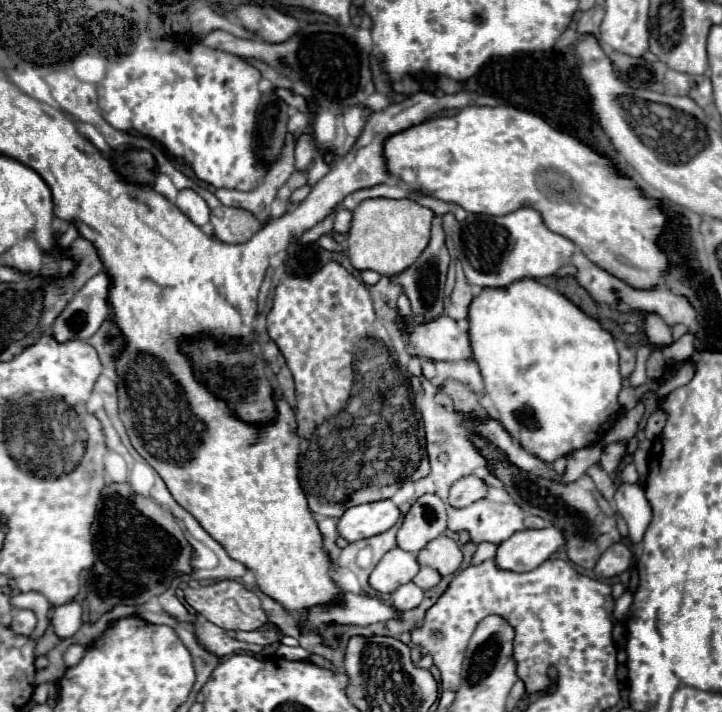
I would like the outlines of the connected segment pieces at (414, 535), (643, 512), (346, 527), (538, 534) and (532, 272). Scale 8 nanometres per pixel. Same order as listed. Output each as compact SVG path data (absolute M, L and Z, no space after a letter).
M425 494L413 502L399 532L397 544L403 550L419 552L447 528L447 504L435 494Z
M621 484L615 492L615 506L629 526L631 542L641 542L647 526L651 524L651 504L645 498L645 490L637 484Z
M379 500L379 502L349 508L341 516L337 530L347 542L355 542L387 532L397 524L399 518L401 512L393 504L393 500Z
M557 526L541 530L521 530L499 544L497 566L513 572L529 572L565 546L565 536Z
M519 208L505 216L469 214L467 220L461 222L461 230L453 234L453 242L467 282L481 288L505 288L521 278L553 276L559 268L569 264L575 252L575 244L551 232L541 214L533 208Z

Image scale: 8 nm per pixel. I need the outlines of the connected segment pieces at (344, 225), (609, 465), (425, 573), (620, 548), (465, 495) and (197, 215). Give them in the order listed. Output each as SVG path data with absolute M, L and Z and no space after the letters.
M339 208L339 210L335 212L333 228L331 228L329 234L331 234L331 236L333 236L333 234L347 234L347 232L349 232L349 226L351 226L351 212Z
M619 442L611 443L605 450L603 450L603 454L601 454L601 460L599 460L599 464L603 466L603 470L605 472L615 472L617 468L619 468L619 464L621 464L621 460L623 460L623 456L627 454L627 446L622 445Z
M425 566L425 568L419 570L419 574L413 578L413 582L415 582L417 586L421 586L423 590L429 590L429 588L433 588L433 586L437 586L437 584L441 582L441 574L439 574L437 570Z
M617 542L613 546L609 546L601 558L597 560L595 564L595 576L597 578L613 578L613 576L619 576L621 572L625 572L629 566L631 566L631 550L623 544L623 542Z
M467 476L467 478L461 478L457 480L453 486L451 486L451 492L449 492L449 504L453 508L463 508L463 506L469 506L473 504L475 500L483 498L487 494L487 486L481 478L477 476Z
M189 188L181 190L175 204L179 206L179 210L181 210L193 224L203 226L203 224L209 222L209 206L207 206L207 202L205 202L195 190L189 190Z

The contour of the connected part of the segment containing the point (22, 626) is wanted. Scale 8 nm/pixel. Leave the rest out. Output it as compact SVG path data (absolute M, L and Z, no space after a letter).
M19 610L19 612L17 612L17 616L13 618L11 628L13 628L13 632L15 632L15 634L29 636L29 634L33 632L35 624L37 624L37 616L35 616L31 610Z

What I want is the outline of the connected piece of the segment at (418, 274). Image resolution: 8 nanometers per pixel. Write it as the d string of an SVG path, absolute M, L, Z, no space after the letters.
M435 216L433 218L433 228L431 228L431 242L427 244L427 248L421 252L417 262L413 266L409 266L409 270L391 278L393 282L401 284L403 290L407 292L417 322L433 320L433 318L439 318L443 314L443 300L445 300L443 292L445 292L445 278L447 278L449 262L451 262L451 256L449 256L449 250L445 246L443 222L441 222L441 216Z

